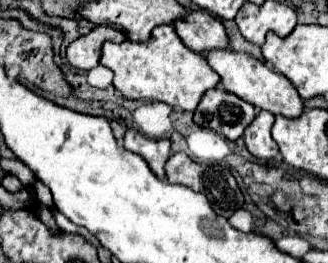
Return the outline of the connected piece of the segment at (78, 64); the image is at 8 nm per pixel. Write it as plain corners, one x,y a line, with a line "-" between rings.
95,26
89,34
77,38
75,42
71,42
67,46
67,62
79,70
91,70
99,64
99,56
101,56
101,46
105,40
111,42
123,42
125,34
115,30
115,28
107,28
107,26

